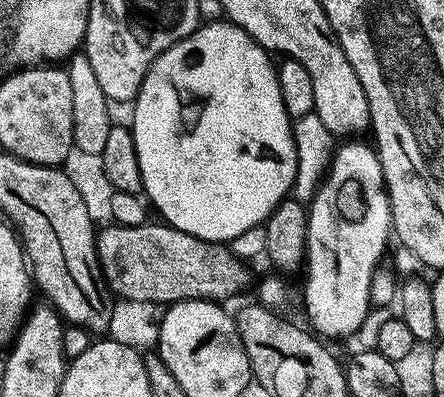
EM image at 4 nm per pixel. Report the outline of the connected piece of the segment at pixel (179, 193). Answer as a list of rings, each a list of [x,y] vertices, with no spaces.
[[[228,21],[205,23],[198,26],[197,30],[183,41],[171,45],[163,54],[154,61],[143,85],[139,89],[136,99],[131,104],[133,110],[133,144],[135,153],[139,157],[139,169],[141,170],[141,186],[144,194],[149,194],[151,202],[157,206],[157,211],[164,222],[178,227],[183,233],[198,235],[200,239],[212,239],[214,241],[230,241],[237,239],[244,231],[252,227],[260,228],[276,207],[292,192],[293,181],[297,178],[297,150],[293,140],[293,125],[287,109],[283,105],[283,97],[277,80],[277,67],[272,63],[270,52],[260,47],[252,37]]]

